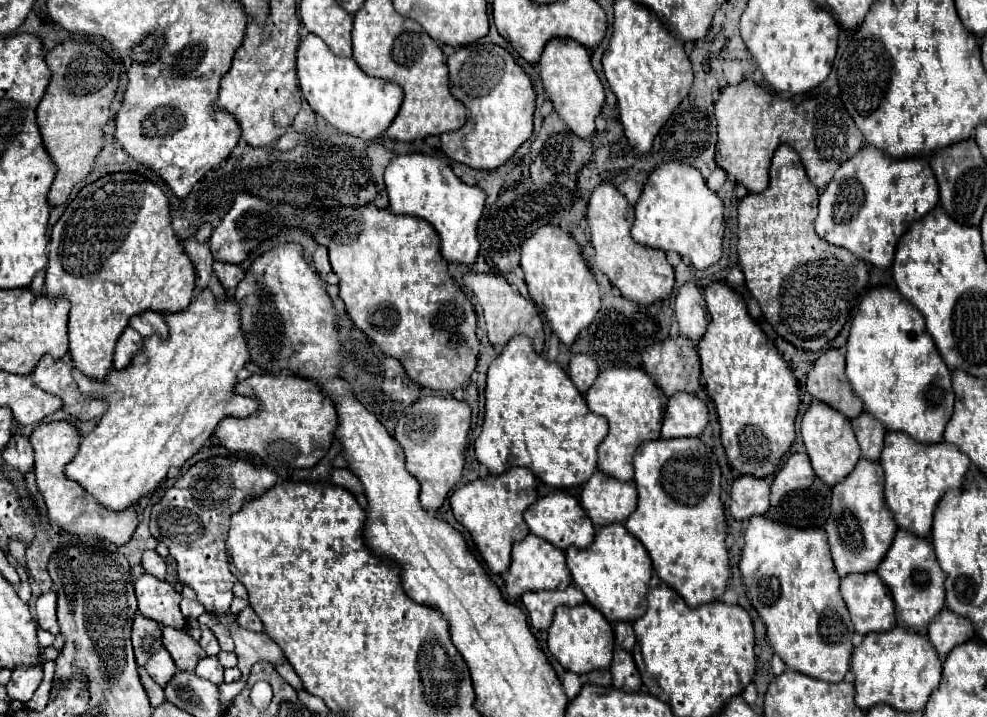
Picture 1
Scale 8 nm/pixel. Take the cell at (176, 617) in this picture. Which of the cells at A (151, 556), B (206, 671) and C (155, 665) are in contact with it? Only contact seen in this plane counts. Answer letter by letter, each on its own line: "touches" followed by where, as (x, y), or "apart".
A: touches (155, 577)
B: apart
C: apart

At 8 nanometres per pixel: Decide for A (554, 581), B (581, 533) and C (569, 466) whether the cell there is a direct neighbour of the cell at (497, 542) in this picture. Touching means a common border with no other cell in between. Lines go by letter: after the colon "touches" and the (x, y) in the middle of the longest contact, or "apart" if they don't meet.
A: touches (511, 553)
B: touches (524, 512)
C: touches (516, 467)

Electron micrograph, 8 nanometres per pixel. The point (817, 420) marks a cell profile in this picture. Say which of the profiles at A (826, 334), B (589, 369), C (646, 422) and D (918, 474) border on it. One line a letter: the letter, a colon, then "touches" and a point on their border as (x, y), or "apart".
A: apart
B: apart
C: apart
D: apart

